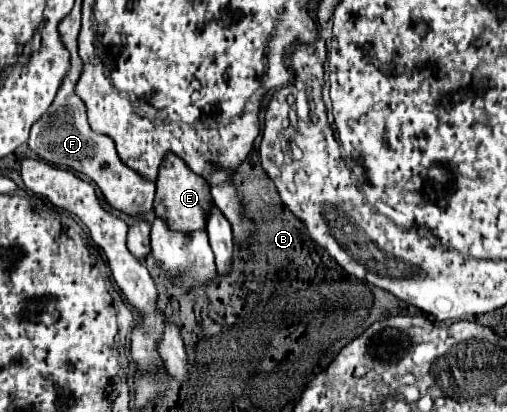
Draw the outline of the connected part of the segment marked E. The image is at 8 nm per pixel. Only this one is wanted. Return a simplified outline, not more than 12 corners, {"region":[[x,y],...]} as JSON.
{"region":[[168,154],[154,212],[172,230],[204,230],[212,210],[204,178]]}

